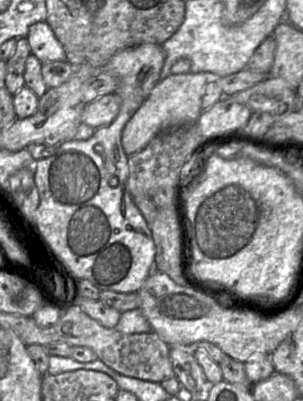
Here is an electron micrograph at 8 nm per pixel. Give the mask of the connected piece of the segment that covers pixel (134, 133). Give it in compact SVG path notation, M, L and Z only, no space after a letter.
M188 72L172 74L160 80L122 131L121 141L125 153L131 156L141 151L157 134L164 130L196 123L203 112L202 96L205 86L218 79L216 75L209 72Z

